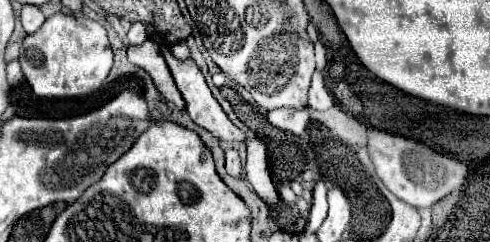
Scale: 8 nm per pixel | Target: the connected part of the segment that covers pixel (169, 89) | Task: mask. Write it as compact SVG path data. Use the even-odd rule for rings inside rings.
M146 39L142 45L130 45L128 47L128 61L142 67L154 81L156 89L160 91L160 95L174 103L178 109L184 109L184 101L182 101L182 95L170 75L170 69L166 65L166 61L162 59L160 51L158 51L158 45L150 39Z

